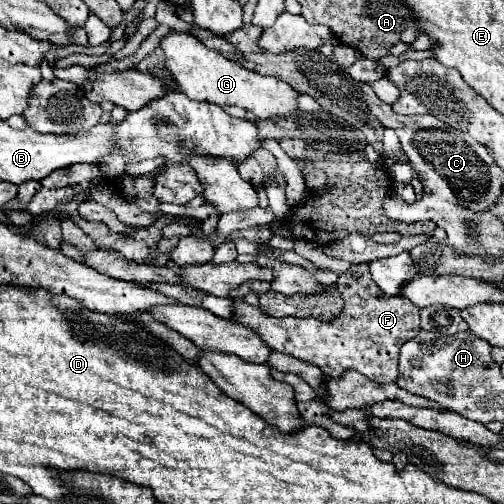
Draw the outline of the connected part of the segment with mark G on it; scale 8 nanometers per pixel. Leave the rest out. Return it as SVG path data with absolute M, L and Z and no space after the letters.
M172 33L162 39L160 47L166 53L166 69L172 73L180 91L194 101L214 103L218 107L236 105L252 113L254 119L288 117L298 111L298 91L276 77L264 77L246 67L224 59L218 51L208 49L198 37L190 33Z

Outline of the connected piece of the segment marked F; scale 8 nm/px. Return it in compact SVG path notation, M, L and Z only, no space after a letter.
M366 263L364 265L352 265L346 273L342 273L338 277L338 289L340 289L340 295L346 299L346 309L332 323L324 323L324 321L312 319L312 317L308 317L308 319L296 319L296 317L276 319L276 317L268 317L268 315L262 313L260 307L250 307L242 299L236 299L236 303L238 303L236 309L238 311L236 311L236 319L234 321L238 321L240 325L248 325L254 331L258 331L258 335L262 337L262 341L270 349L316 365L330 379L338 379L338 377L344 375L344 371L354 369L354 371L362 373L364 377L368 377L368 379L372 379L376 383L394 383L398 379L398 353L400 353L400 347L420 333L418 307L412 305L406 297L388 297L388 295L384 295L384 291L372 281L370 267Z

